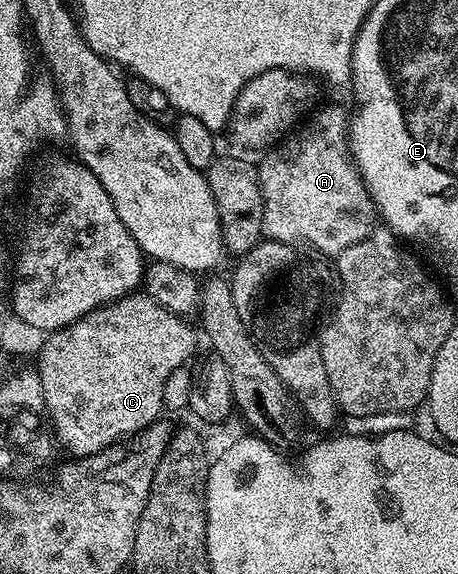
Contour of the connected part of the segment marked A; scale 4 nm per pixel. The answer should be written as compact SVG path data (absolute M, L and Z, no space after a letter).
M338 103L320 107L305 120L306 124L303 122L297 129L291 130L281 142L271 146L263 154L267 155L263 157L262 163L257 164L258 184L262 190L262 229L265 238L275 243L307 243L322 255L337 257L344 249L369 239L376 230L380 215L362 174L358 172L358 166L350 157L348 111Z

